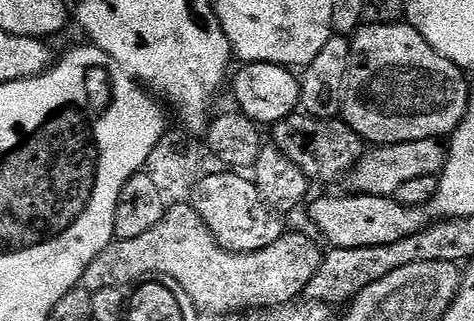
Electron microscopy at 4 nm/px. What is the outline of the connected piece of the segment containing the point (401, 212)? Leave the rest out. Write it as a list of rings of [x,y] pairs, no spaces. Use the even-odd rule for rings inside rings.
[[[347,196],[318,197],[310,205],[310,217],[315,227],[322,232],[327,246],[340,249],[393,245],[415,236],[424,227],[420,210],[404,207],[391,196]]]

